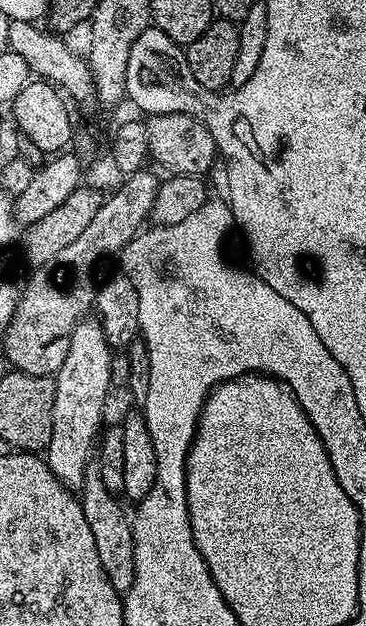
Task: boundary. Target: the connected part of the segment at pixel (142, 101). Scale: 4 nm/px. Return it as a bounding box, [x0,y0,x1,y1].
[124,27,207,115]

